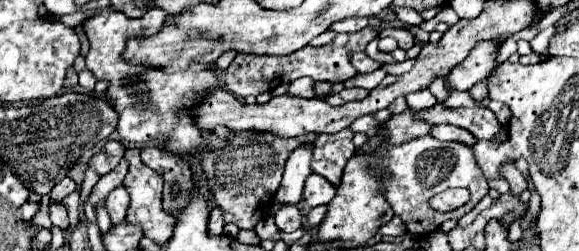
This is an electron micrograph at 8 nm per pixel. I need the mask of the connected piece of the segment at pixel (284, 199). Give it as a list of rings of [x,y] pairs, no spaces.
[[[311,145],[297,147],[291,153],[291,157],[285,165],[283,183],[281,183],[279,191],[275,193],[275,209],[273,211],[277,211],[283,205],[297,205],[301,201],[305,179],[311,175],[311,167],[309,167],[311,153],[313,153]]]

